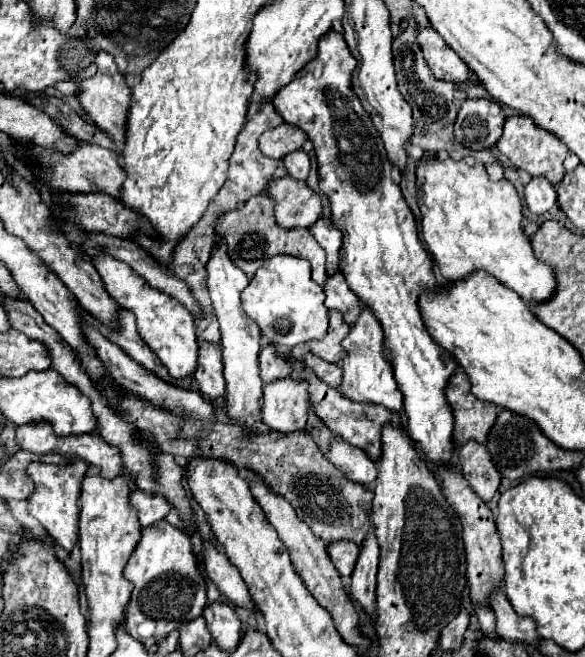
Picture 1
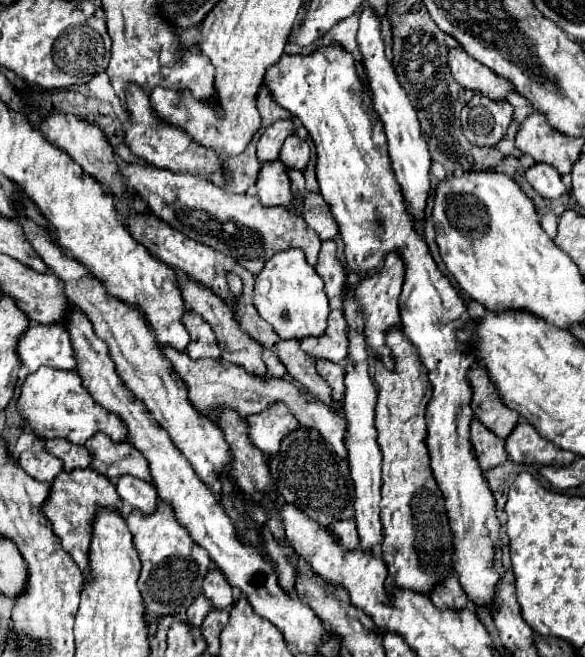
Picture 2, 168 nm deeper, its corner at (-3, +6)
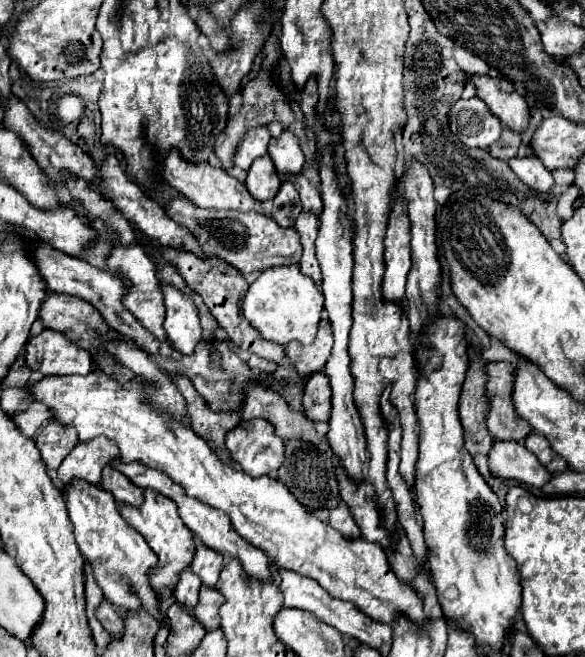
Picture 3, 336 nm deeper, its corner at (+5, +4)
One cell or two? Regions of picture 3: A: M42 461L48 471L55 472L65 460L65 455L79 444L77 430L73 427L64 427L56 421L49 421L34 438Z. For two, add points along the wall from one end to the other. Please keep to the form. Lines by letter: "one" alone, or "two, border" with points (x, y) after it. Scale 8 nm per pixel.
A: one

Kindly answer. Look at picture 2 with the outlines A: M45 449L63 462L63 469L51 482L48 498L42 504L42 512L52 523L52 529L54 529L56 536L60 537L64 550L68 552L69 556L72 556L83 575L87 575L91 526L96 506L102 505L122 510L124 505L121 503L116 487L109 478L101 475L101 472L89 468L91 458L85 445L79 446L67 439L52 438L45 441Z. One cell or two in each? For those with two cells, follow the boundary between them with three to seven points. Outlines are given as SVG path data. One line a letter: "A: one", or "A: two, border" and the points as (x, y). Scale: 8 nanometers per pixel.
A: two, border (88, 468), (75, 467), (69, 471), (63, 470)

